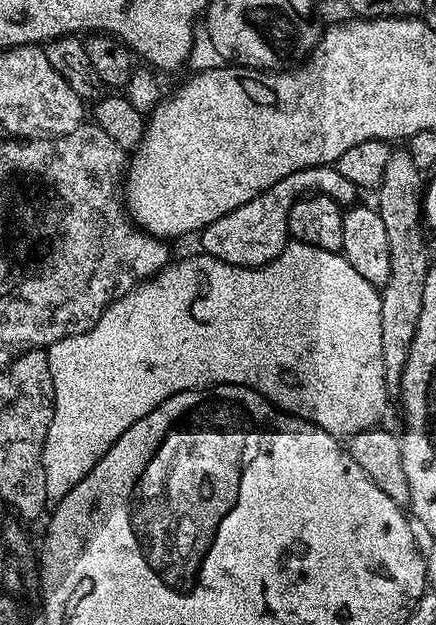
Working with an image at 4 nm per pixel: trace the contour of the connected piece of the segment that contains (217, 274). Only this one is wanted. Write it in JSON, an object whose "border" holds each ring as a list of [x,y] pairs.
{"border":[[[290,239],[284,250],[269,264],[259,268],[239,268],[216,260],[214,256],[198,254],[186,260],[174,259],[165,265],[155,276],[142,280],[126,296],[114,300],[106,308],[105,313],[83,334],[75,334],[49,345],[47,355],[49,369],[53,379],[53,417],[45,431],[41,461],[45,464],[47,474],[47,494],[49,500],[56,502],[66,496],[88,472],[107,454],[113,443],[109,441],[109,424],[105,424],[105,376],[101,376],[101,368],[121,368],[121,429],[127,431],[139,418],[151,414],[169,396],[186,392],[192,388],[204,388],[214,384],[242,384],[252,388],[282,412],[292,412],[302,420],[310,420],[338,438],[352,438],[356,432],[365,432],[382,423],[381,415],[385,412],[385,355],[383,354],[383,326],[381,325],[381,293],[378,285],[367,282],[351,262],[341,252],[323,250],[319,246],[311,246],[302,240]]]}

